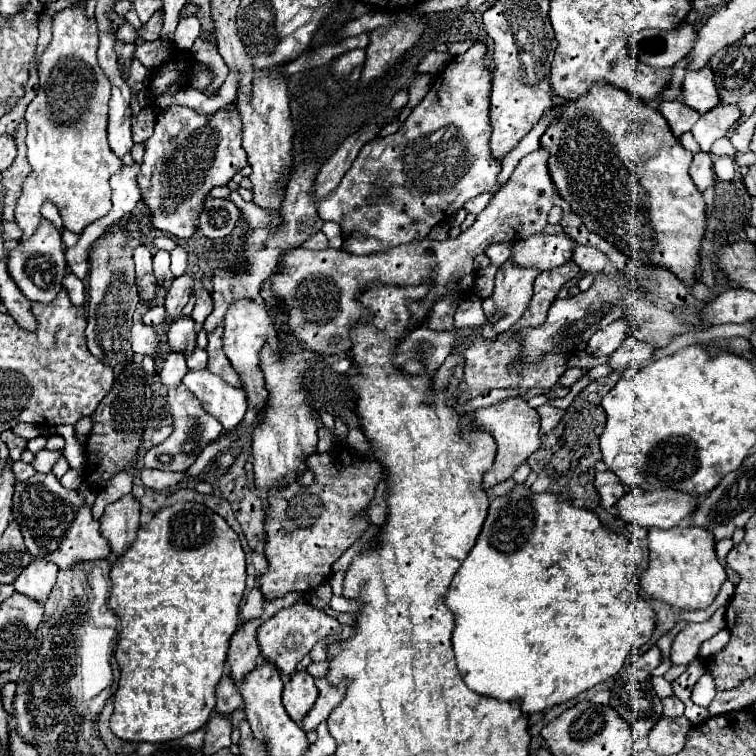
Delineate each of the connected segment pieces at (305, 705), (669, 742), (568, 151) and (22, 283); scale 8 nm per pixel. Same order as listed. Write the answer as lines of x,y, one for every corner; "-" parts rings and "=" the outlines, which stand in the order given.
307,671
293,673
291,679
283,687
283,705
289,713
289,717
295,723
301,723
301,719
313,707
317,695
319,695
319,691
313,683
313,677
=
661,717
659,723
649,731
649,749
657,755
675,755
685,745
685,733
691,729
691,723
685,717
667,719
=
597,83
595,87
591,87
591,91
587,95
581,95
579,99
571,99
571,101
557,99
555,103
559,105
559,117
555,121
551,121
551,125
547,127
547,131
543,133
539,143
541,143
543,149
549,151
549,159
547,159
549,175
553,179
559,195
571,205
571,209
575,213
579,213
583,217
583,223
587,225
587,229
591,229
597,235
601,235
603,239
607,239
621,253
625,253
629,257
635,257
635,259
639,259
639,261
643,261
647,265
669,267
683,283
693,285
697,281
697,269
699,269
699,245
701,245
701,241
705,237
705,231
707,231
705,201
703,201
703,195
697,191
695,183
689,177
689,165
693,161
693,155
679,145
679,139
671,133
671,129
669,129
667,121
663,119
663,115
655,107
635,99
635,95
627,95
627,91
619,91
617,87
609,87
609,83
=
41,219
37,231
27,241
21,241
13,251
9,251
9,275
29,301
53,301
55,295
61,291
65,267
67,265
61,233
47,219

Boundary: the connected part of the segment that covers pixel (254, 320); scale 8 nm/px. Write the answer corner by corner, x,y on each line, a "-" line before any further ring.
259,297
257,299
237,299
237,303
233,303
227,309
227,315
223,321
223,351
227,353
235,371
241,375
243,389
247,391
247,399
249,399
251,407
253,405
265,407
267,389
263,383
261,367
259,367
259,351
265,343
273,343
275,339
277,339
277,331
265,309
265,303

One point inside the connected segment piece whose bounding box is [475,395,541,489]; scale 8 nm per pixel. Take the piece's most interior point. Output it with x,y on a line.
515,426

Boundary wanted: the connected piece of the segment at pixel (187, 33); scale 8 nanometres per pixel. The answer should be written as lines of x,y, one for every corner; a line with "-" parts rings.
185,17
181,19
181,23
177,25
173,43
179,51
189,51
193,47
193,41
199,37
201,33
201,23
197,17

